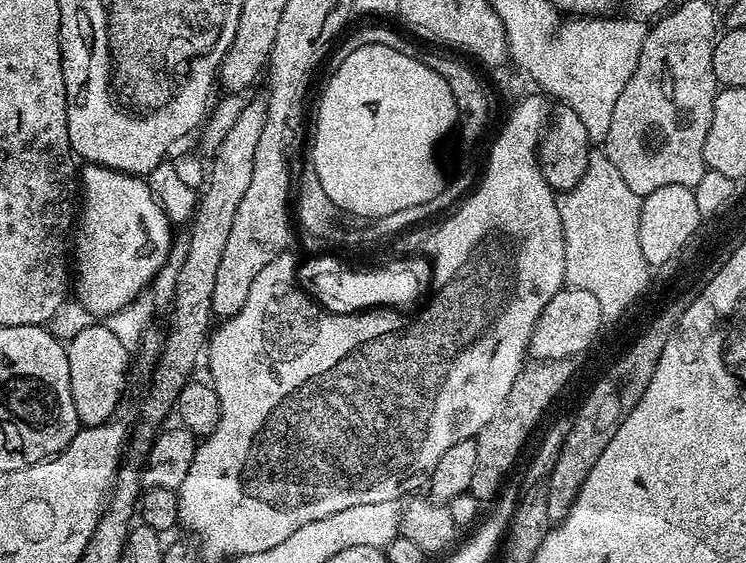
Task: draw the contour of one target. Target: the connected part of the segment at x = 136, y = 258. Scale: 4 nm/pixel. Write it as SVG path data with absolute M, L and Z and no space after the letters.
M87 163L80 172L80 198L72 238L74 296L89 315L105 318L133 302L165 266L173 227L143 177Z

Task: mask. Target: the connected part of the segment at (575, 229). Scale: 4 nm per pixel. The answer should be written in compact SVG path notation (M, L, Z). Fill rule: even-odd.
M602 150L589 155L586 173L577 186L557 199L566 246L565 283L593 294L600 312L606 312L608 316L616 316L642 288L646 278L636 244L641 199L626 185L614 162Z

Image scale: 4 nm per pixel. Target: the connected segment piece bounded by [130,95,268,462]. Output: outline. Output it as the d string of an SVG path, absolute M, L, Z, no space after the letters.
M263 95L256 96L251 101L250 99L245 103L245 106L242 111L238 114L238 122L234 122L234 126L230 126L230 130L226 132L224 137L222 138L222 142L220 144L215 145L214 151L216 152L212 156L212 164L210 160L210 167L207 169L206 172L206 183L199 193L198 196L198 203L194 211L194 215L190 220L190 227L192 226L192 233L188 236L188 253L184 256L184 261L180 264L180 269L176 272L176 297L172 300L172 321L168 324L168 337L165 335L162 340L162 347L155 357L156 360L156 369L152 372L152 385L148 388L148 393L144 396L144 401L140 404L140 425L137 428L134 428L134 431L131 433L130 436L130 456L132 452L132 456L134 459L138 460L138 462L143 461L147 456L148 452L151 450L151 446L153 440L156 439L158 435L158 429L163 425L163 420L167 418L167 416L171 417L173 415L175 406L176 406L176 399L178 398L178 394L180 393L181 388L184 387L185 384L189 383L193 379L192 371L196 368L196 359L201 359L202 353L205 351L206 345L210 339L210 327L208 328L208 323L214 320L212 314L212 295L214 294L214 277L218 275L218 262L222 262L222 250L226 250L226 238L230 238L230 226L234 226L234 214L238 214L238 202L242 202L242 194L246 194L246 189L250 186L250 174L254 174L254 149L258 146L258 137L262 134L262 126L266 126L266 110L268 109L268 102L267 99Z

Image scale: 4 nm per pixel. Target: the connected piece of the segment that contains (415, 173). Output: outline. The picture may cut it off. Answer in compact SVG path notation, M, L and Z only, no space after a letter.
M371 44L370 46L358 46L358 50L344 52L344 61L332 72L332 77L328 80L328 85L324 88L324 93L320 96L320 105L316 108L316 133L312 136L312 156L310 162L314 170L318 170L318 182L322 182L322 190L326 190L326 195L330 202L336 204L341 213L349 212L352 216L372 216L379 218L389 216L398 210L405 210L406 207L418 206L419 203L427 202L434 198L436 194L443 190L446 183L446 176L440 173L440 164L436 161L436 143L447 134L453 131L457 123L456 106L451 88L430 66L426 66L412 52L402 54L398 50L390 50L390 46L381 44Z

